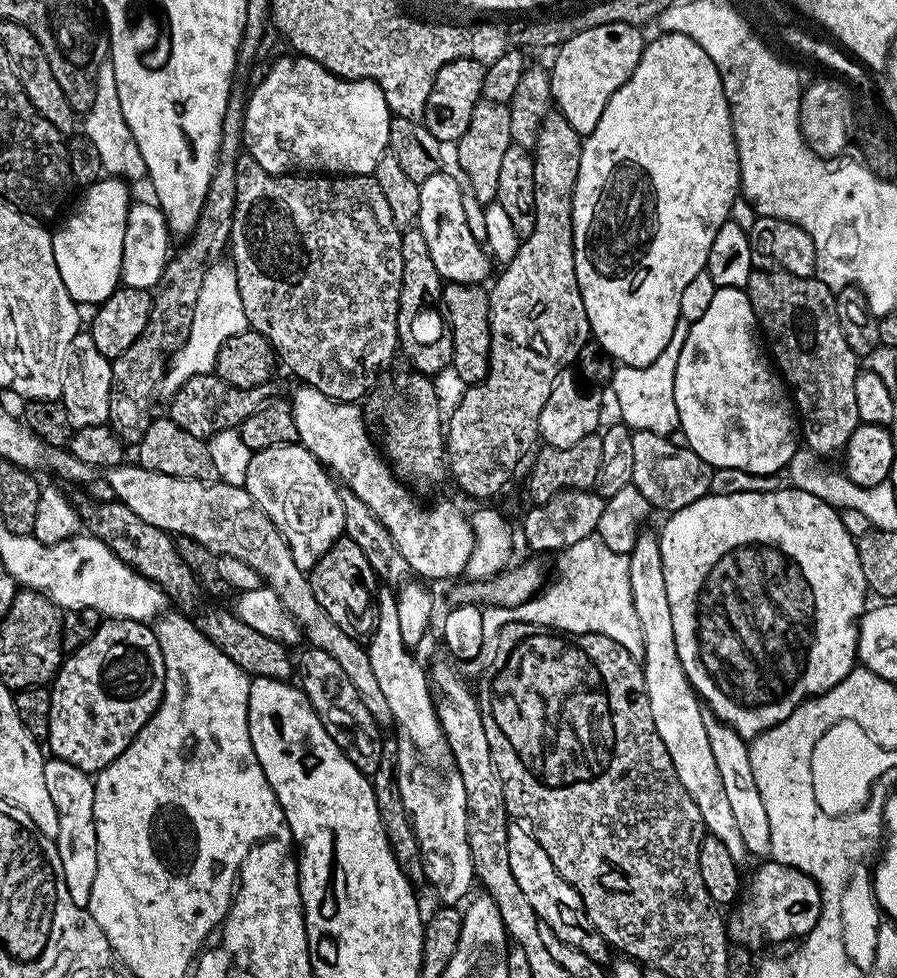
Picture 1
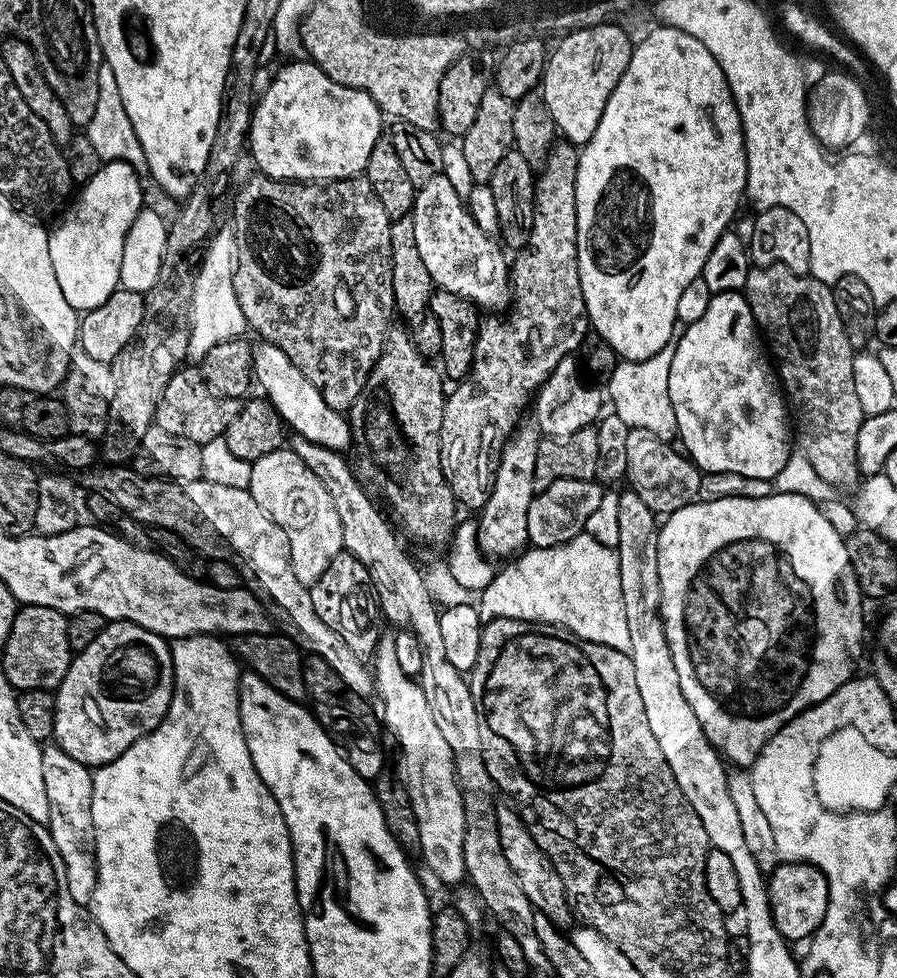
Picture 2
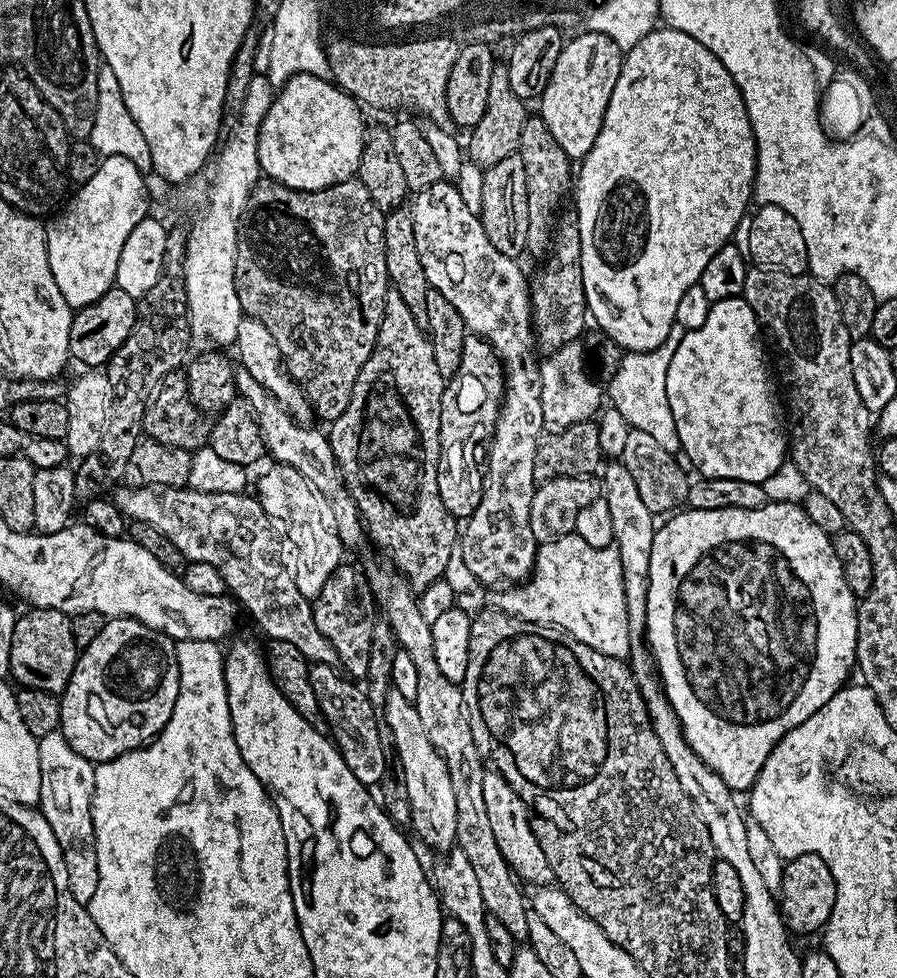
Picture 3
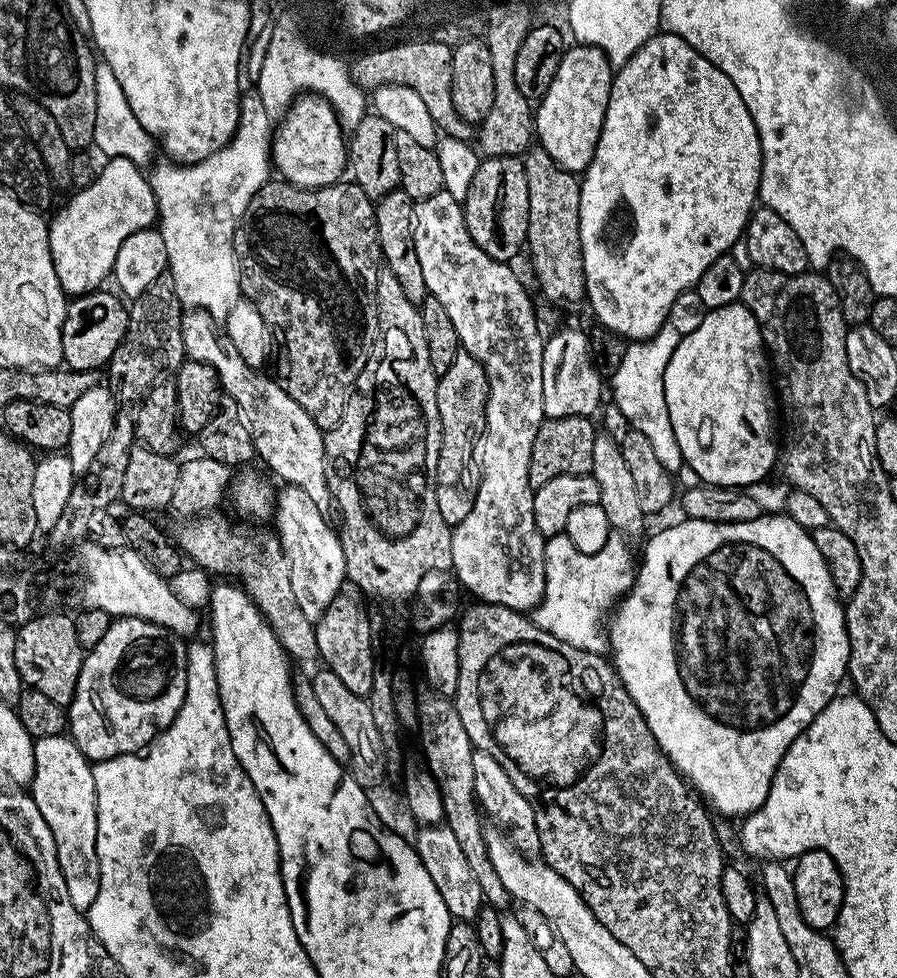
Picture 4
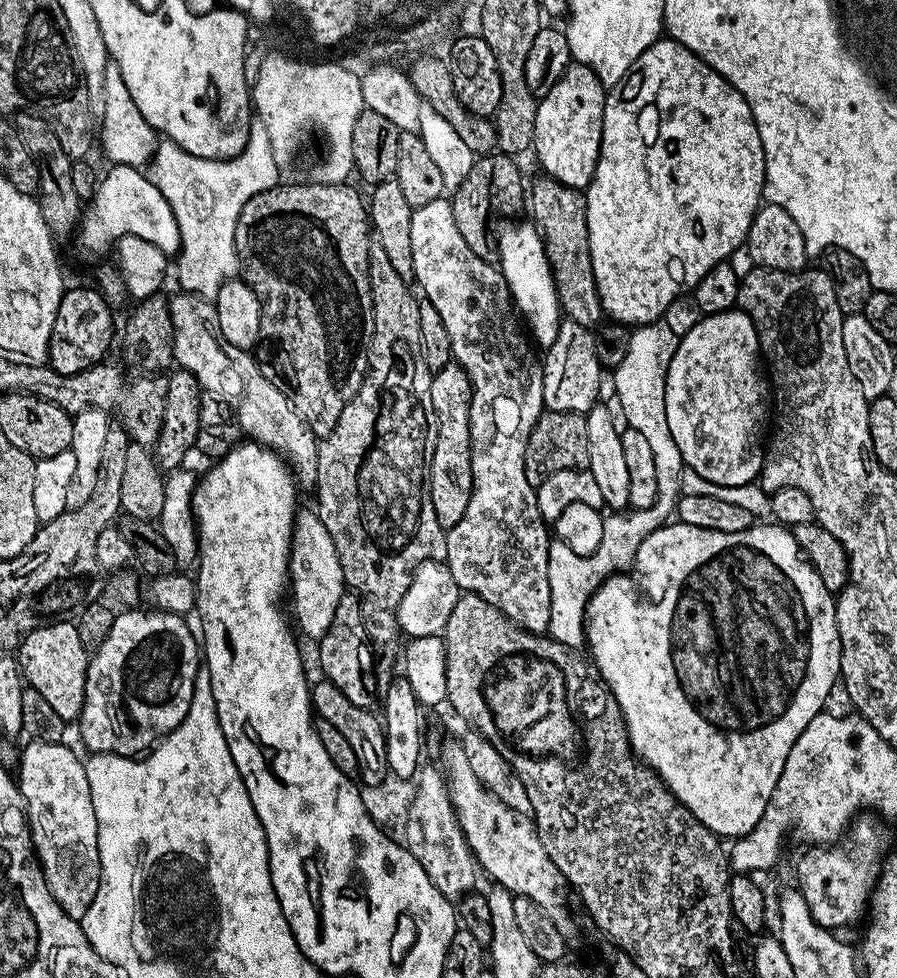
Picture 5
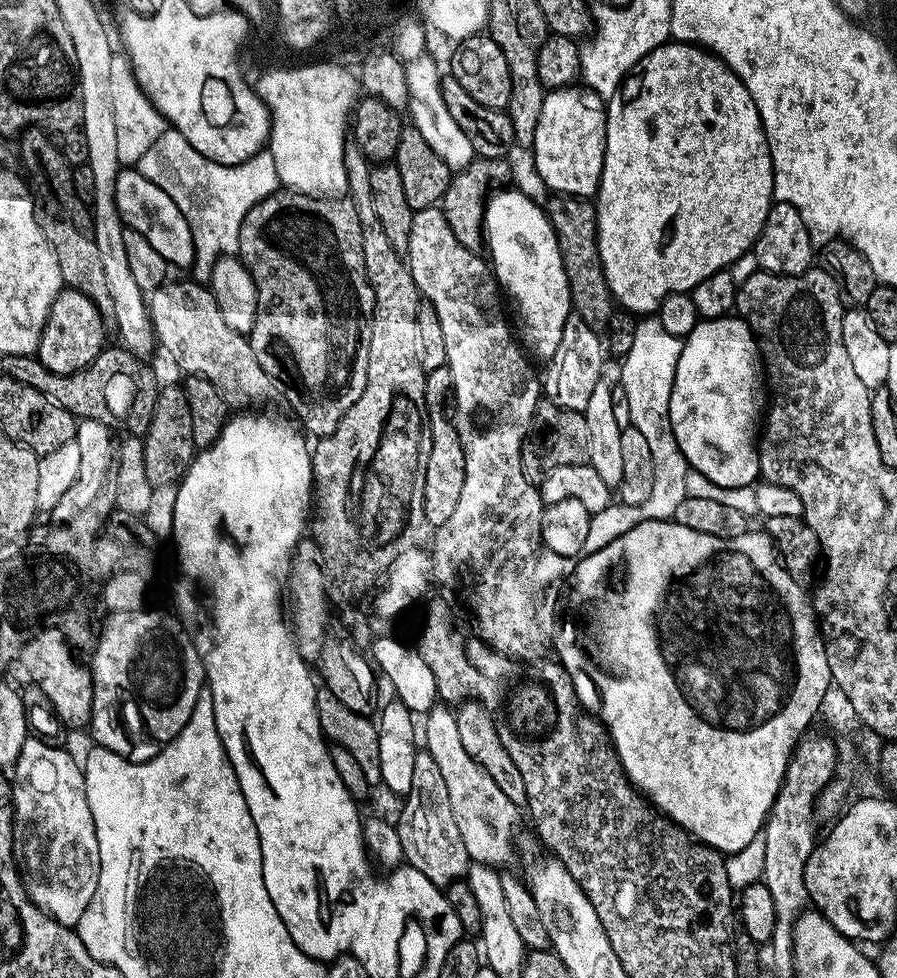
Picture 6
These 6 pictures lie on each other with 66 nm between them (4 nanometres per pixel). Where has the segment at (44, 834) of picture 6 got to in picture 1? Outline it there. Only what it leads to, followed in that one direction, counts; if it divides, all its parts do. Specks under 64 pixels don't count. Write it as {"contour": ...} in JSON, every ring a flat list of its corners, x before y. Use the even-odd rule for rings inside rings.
{"contour":[[55,758,45,759,46,790,50,790,50,802,54,802,54,810,58,810,58,834,54,838,58,858,62,858,62,874,66,877,66,890,70,890,70,898,74,898,74,906,87,908,90,902,90,890,94,890,94,874,98,874,98,834,94,822,94,780,89,773,78,770,78,766,70,766,70,762]]}

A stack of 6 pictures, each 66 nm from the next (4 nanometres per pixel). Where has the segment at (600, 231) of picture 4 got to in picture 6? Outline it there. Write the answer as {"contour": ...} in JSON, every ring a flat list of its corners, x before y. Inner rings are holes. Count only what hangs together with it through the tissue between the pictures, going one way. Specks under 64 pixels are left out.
{"contour":[[669,42,662,45,661,48,654,49,650,54,646,54,646,58,642,58,636,64,636,67,629,72,628,77,620,84,620,89,612,95,611,100,607,101,608,117,606,118,606,150,604,151,604,165,602,166,602,178,600,179,600,189,596,191,594,203,596,206,596,229,598,230,598,254,602,258,602,270,606,274,606,282,612,291,613,301,623,311,633,314,652,314,659,309,659,306,666,297,675,292,691,293,694,286,698,286,698,282,702,282,702,278,710,278,710,274,725,271,735,260,740,260,744,255,753,251,756,239,762,234,762,230,768,221,768,215,774,203,774,166,770,158,770,146,768,139,764,133,762,126,762,118,758,114,758,106,754,102,754,98,750,98,750,90,746,90,746,86,741,80,735,76,729,68,724,65,723,60,719,56,694,44,686,44,683,42]]}

